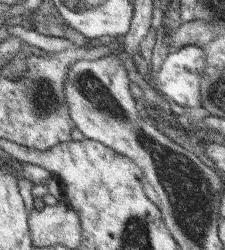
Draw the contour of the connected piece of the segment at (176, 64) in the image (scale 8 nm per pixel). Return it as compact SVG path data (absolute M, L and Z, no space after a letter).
M184 45L178 50L167 50L158 70L153 72L153 88L182 107L202 106L199 79L206 67L207 57L201 46Z

